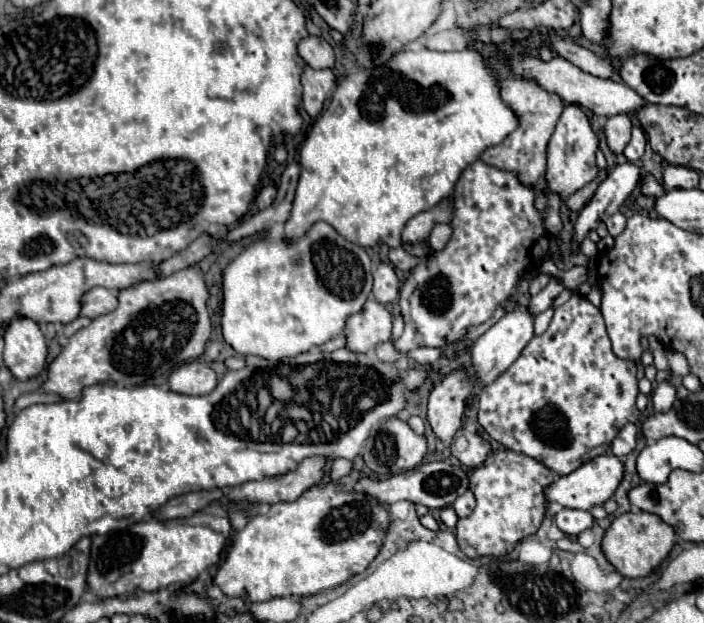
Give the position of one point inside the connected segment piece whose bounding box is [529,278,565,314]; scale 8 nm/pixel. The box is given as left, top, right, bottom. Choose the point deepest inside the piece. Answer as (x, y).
(544, 299)

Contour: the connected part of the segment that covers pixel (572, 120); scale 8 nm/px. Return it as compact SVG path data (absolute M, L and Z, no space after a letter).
M577 104L565 106L557 128L547 144L547 190L561 196L561 200L567 200L573 192L589 184L597 178L599 170L595 164L595 152L599 150L599 140L591 130L591 124L585 116L585 112Z

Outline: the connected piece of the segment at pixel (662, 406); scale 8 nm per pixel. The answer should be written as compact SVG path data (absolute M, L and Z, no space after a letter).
M671 374L671 378L659 382L653 390L653 406L657 412L667 412L671 410L673 402L677 400L677 384L679 384L679 378Z

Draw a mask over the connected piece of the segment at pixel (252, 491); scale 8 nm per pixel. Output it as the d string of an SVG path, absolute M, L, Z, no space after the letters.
M311 456L305 458L297 470L287 472L283 476L263 478L259 482L245 482L237 486L227 498L229 500L249 500L249 502L291 502L297 500L305 490L321 484L327 466L331 464L325 456Z

